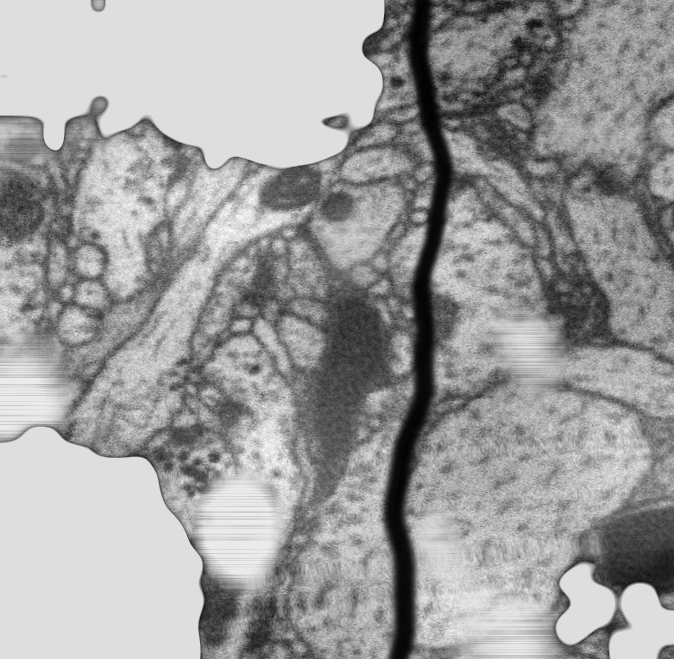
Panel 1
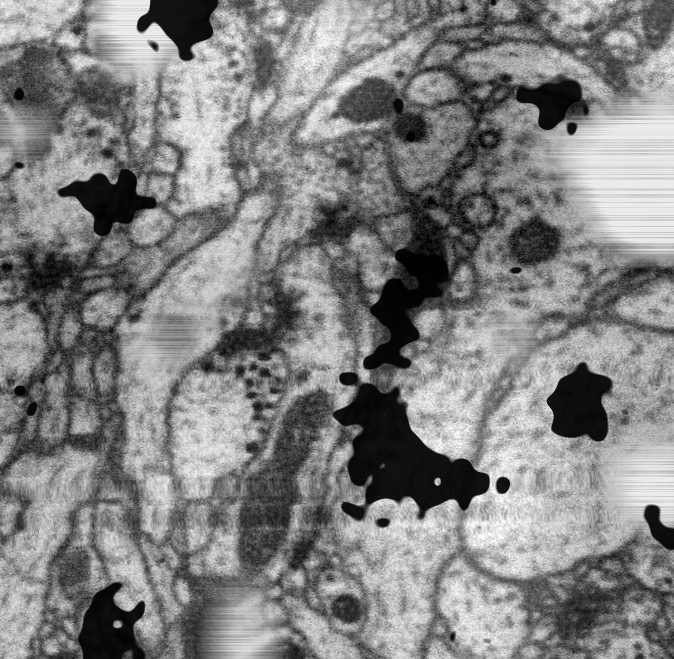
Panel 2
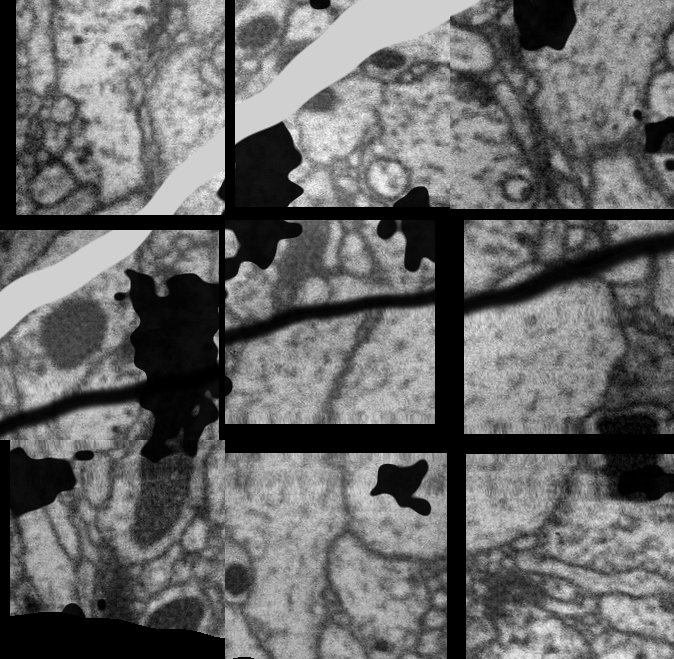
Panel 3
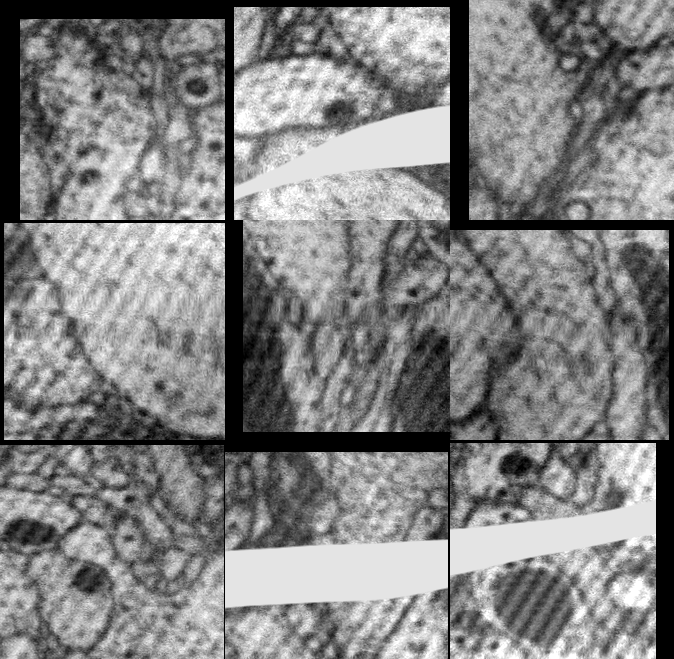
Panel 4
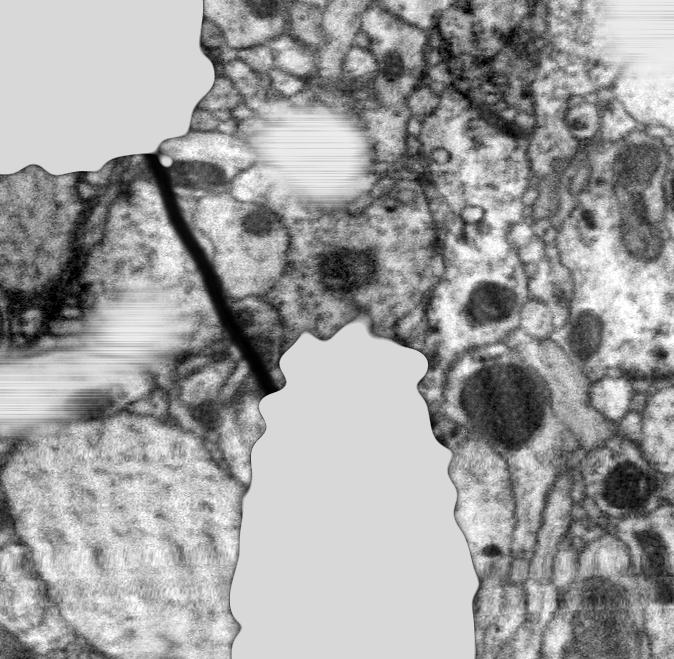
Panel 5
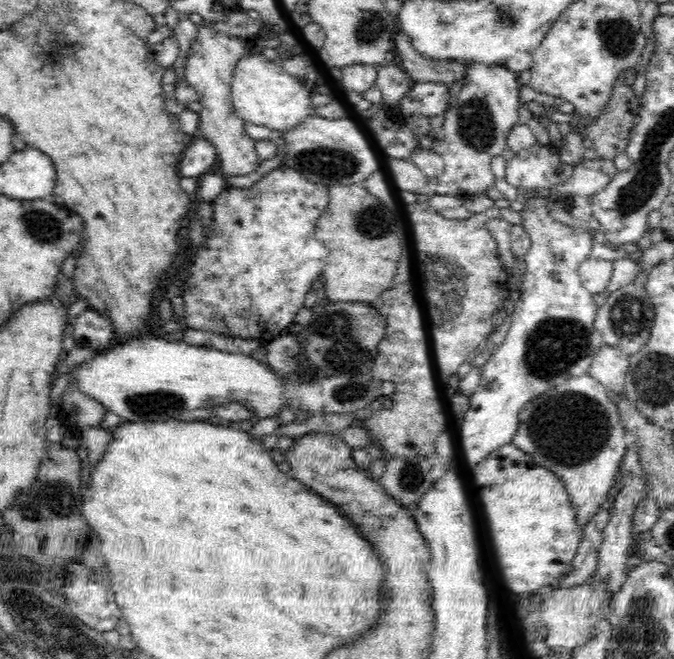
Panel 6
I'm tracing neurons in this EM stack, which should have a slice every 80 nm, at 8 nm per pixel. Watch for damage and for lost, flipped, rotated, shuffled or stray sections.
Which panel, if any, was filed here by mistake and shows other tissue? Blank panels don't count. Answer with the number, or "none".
none

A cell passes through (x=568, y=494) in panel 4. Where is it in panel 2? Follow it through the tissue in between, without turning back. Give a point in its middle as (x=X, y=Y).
(x=153, y=225)

